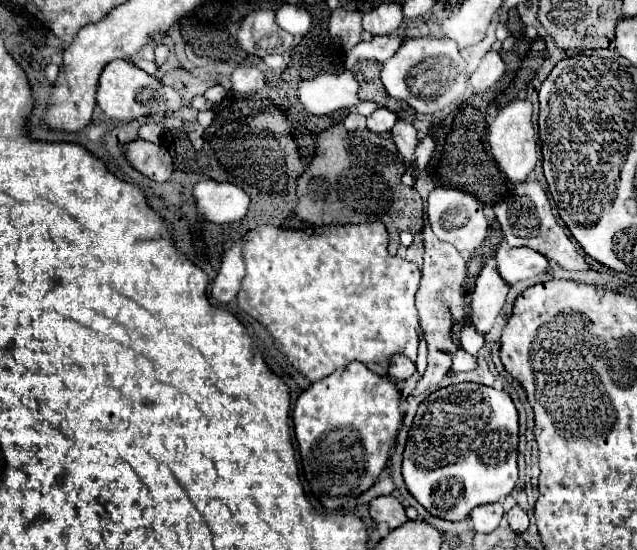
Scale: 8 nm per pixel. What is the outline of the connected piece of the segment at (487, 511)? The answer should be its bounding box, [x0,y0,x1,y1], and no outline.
[471,504,505,532]

